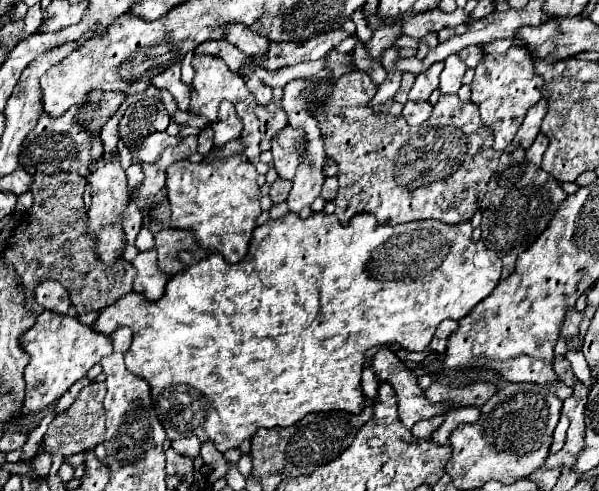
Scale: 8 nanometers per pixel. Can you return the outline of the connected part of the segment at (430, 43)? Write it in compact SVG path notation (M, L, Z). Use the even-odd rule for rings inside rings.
M428 33L428 35L424 35L422 39L420 39L420 47L418 47L418 59L424 59L426 55L428 55L428 51L430 49L434 49L438 45L438 37L436 37L436 33Z

